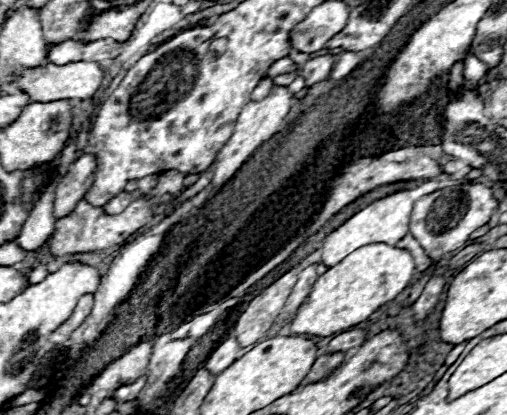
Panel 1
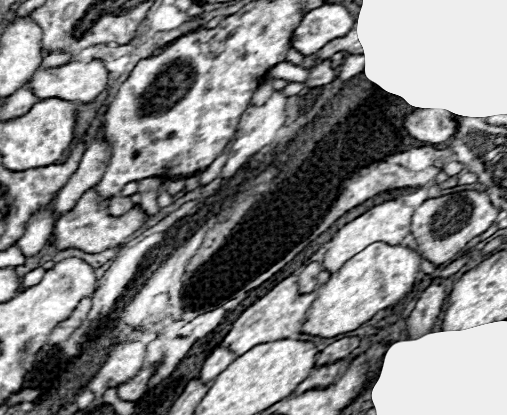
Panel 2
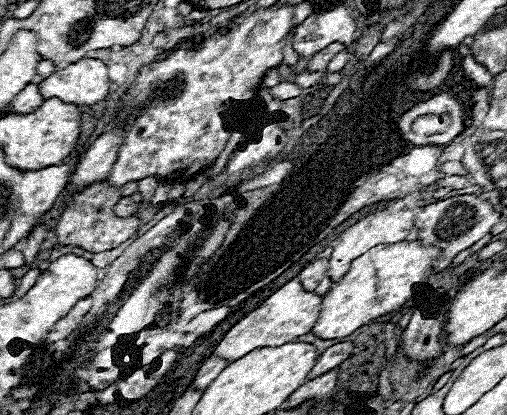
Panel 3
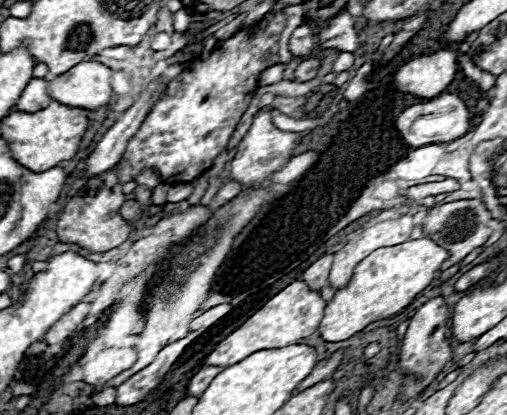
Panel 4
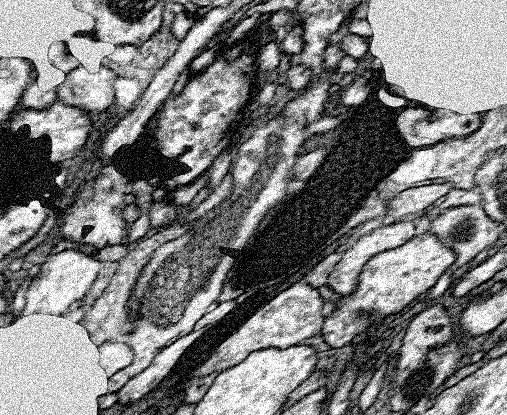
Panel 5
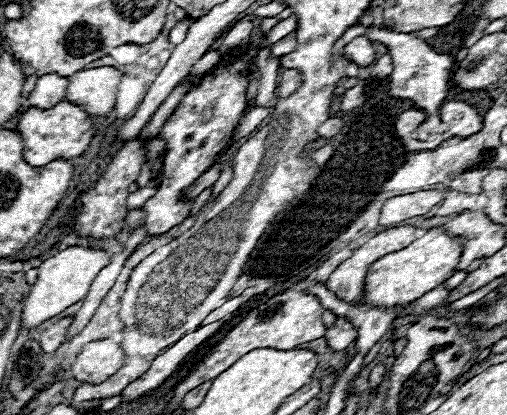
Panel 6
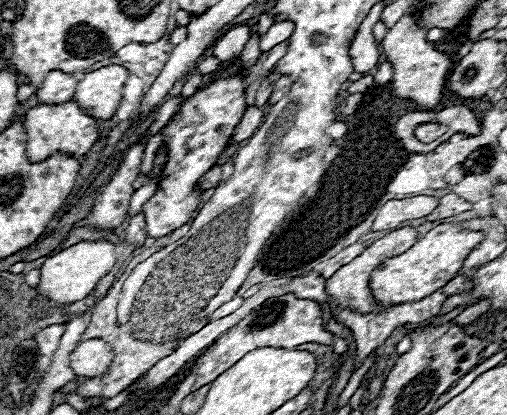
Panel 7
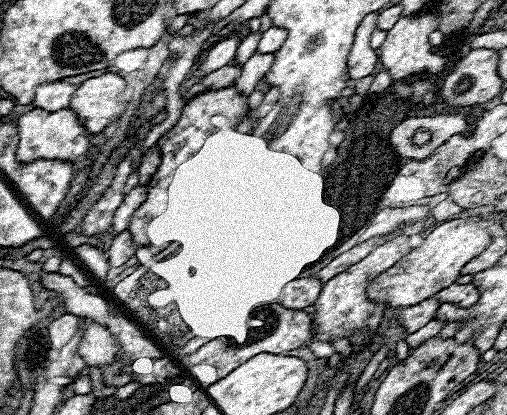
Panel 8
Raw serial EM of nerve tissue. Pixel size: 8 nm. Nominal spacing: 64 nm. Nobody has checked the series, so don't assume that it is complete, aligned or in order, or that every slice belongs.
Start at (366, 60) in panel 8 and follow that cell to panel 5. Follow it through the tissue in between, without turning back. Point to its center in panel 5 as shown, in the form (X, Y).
(356, 47)

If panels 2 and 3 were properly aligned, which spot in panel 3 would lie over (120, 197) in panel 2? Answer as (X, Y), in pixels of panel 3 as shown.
(120, 197)

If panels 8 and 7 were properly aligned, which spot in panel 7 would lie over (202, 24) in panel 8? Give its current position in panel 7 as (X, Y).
(208, 19)

